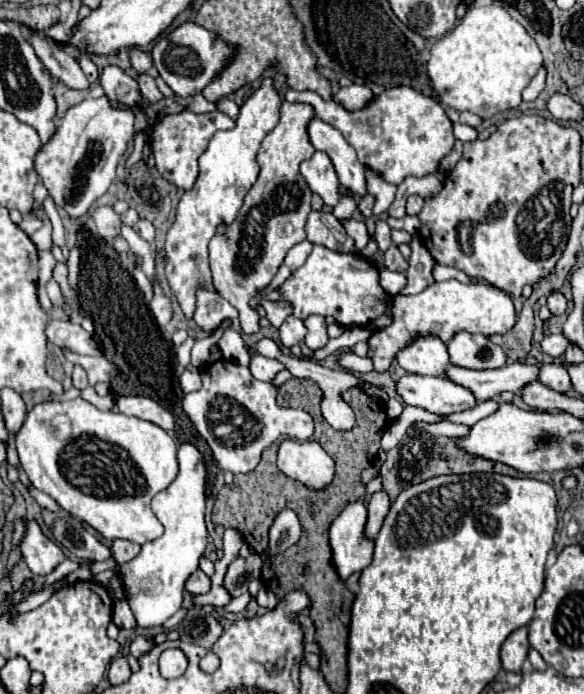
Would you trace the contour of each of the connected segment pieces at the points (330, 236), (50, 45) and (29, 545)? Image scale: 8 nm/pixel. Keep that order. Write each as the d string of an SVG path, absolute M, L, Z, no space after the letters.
M312 211L306 221L306 233L308 241L316 245L326 245L340 253L354 253L354 241L330 211Z
M30 31L30 41L32 41L32 47L36 49L40 61L44 63L44 67L50 71L50 75L54 79L64 81L72 89L90 87L90 83L88 83L86 75L82 73L80 65L76 63L76 59L72 55L68 55L58 43L50 41L48 37L40 37L32 31Z
M34 519L26 521L26 531L20 539L20 551L26 565L36 575L48 575L58 563L66 559L62 549L44 535L38 521Z

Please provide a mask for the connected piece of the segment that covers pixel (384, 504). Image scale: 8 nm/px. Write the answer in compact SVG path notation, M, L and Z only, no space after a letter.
M380 489L376 491L372 497L370 497L370 503L368 503L368 523L366 523L366 537L370 539L376 539L380 527L382 527L382 521L386 517L390 509L390 497L386 497L386 491Z

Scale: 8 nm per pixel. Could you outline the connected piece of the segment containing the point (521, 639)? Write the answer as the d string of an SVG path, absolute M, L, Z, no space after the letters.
M520 627L514 633L508 635L508 639L504 641L502 649L500 649L500 659L502 659L502 667L506 671L520 671L526 655L528 655L530 643L528 643L528 627Z

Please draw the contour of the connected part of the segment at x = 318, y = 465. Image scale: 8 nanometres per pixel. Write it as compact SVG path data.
M284 439L278 449L278 469L312 489L326 487L334 477L334 461L316 441Z

